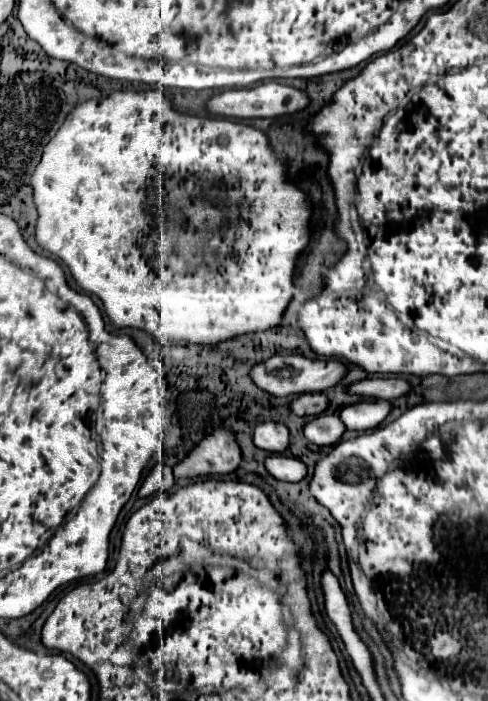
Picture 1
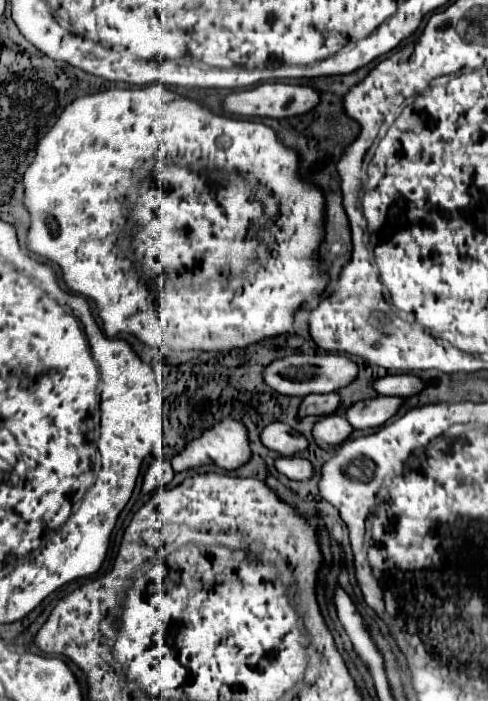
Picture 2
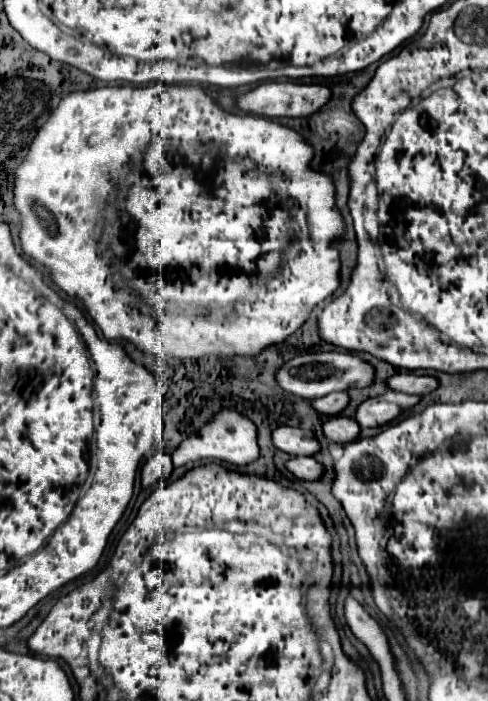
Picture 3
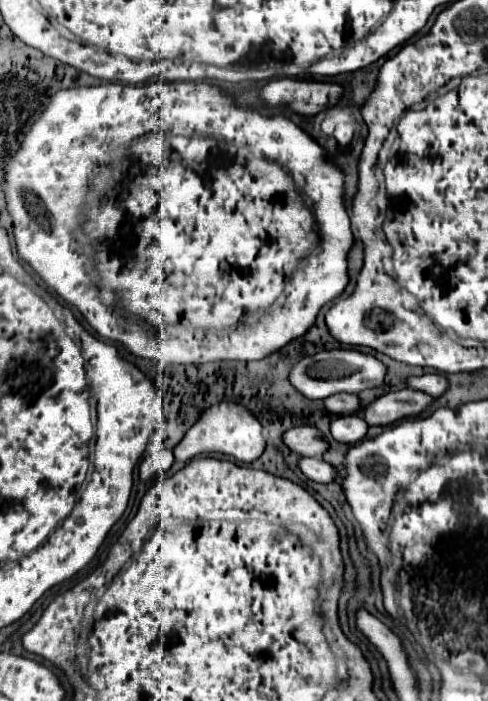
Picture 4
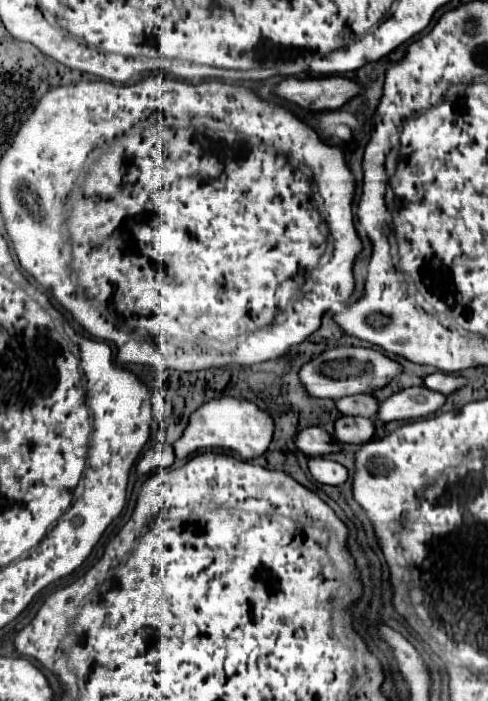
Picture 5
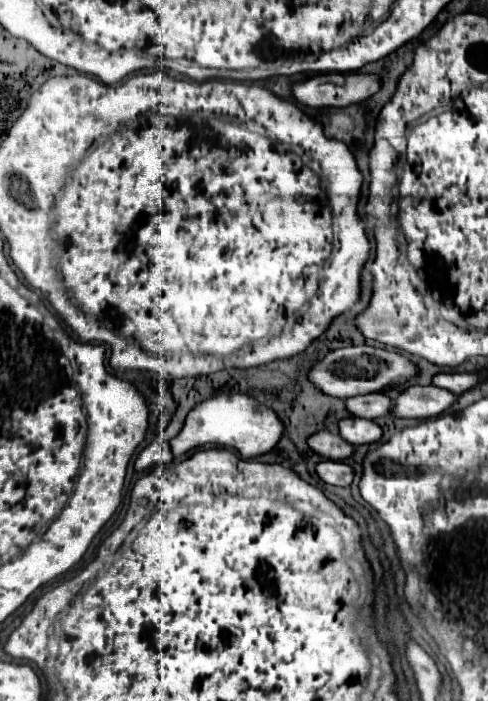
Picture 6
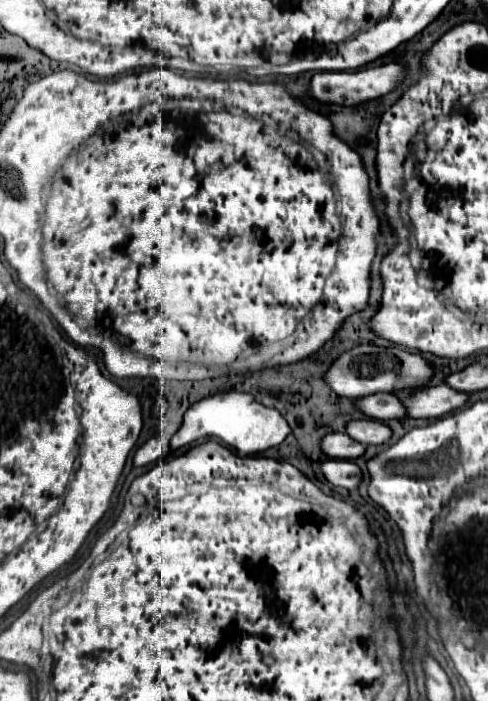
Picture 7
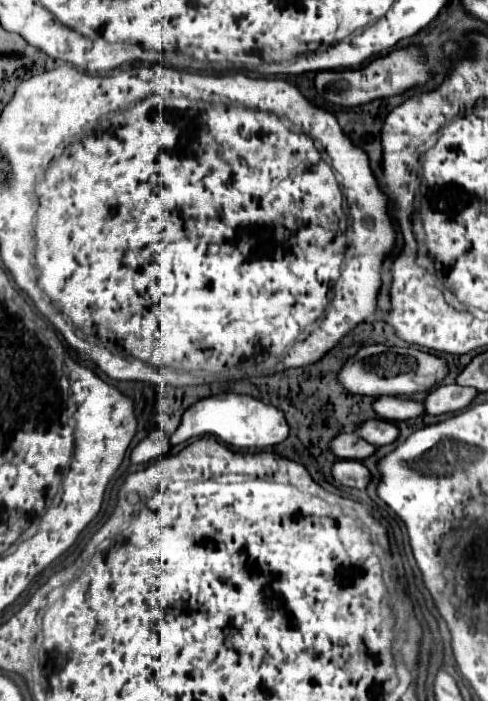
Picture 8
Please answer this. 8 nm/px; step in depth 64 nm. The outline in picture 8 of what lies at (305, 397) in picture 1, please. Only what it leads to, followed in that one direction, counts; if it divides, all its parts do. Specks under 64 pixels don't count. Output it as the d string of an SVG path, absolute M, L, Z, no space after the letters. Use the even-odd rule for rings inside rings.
M378 396L378 398L374 398L372 410L384 420L408 420L408 418L424 416L420 402L404 400L404 398L398 398L398 396Z

